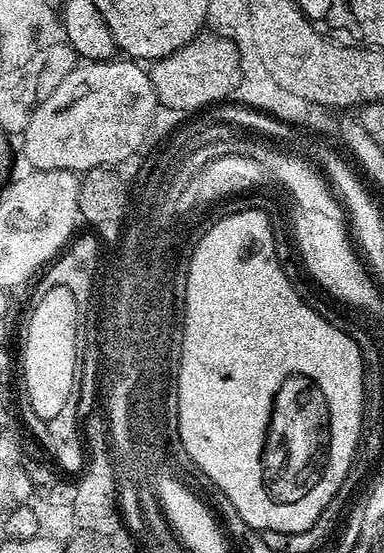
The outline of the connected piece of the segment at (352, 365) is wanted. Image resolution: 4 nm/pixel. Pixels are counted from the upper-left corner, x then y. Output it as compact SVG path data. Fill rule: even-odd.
M237 209L230 216L225 218L220 217L213 226L208 227L199 235L196 247L192 252L192 258L189 260L188 266L188 279L186 280L185 288L185 318L184 318L184 339L182 340L182 352L180 353L180 371L178 372L178 429L180 430L182 444L185 446L185 451L189 453L190 460L194 460L194 464L201 469L205 479L208 482L212 481L218 489L224 493L224 498L230 505L236 509L235 517L239 519L241 523L245 522L248 526L253 526L256 532L263 532L266 530L277 530L280 533L290 534L303 534L305 530L311 529L316 521L319 520L319 514L326 508L326 504L335 497L336 494L341 493L344 481L349 481L349 472L342 470L344 466L347 466L349 470L352 467L352 458L356 453L356 447L360 442L360 425L363 422L363 416L365 414L364 403L364 363L365 355L362 353L362 346L359 341L355 342L350 335L344 330L339 330L332 322L327 322L318 311L312 306L307 306L306 303L300 299L298 291L292 287L292 282L288 279L288 274L284 271L284 266L280 263L281 255L278 253L275 229L271 220L262 209L256 210L241 210Z

